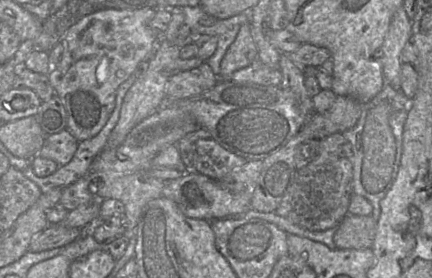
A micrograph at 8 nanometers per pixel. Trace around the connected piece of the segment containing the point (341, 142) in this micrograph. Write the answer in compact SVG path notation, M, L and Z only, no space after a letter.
M335 133L320 139L315 157L304 167L296 169L292 184L274 213L309 231L324 231L336 227L343 217L343 202L349 194L352 172L353 149L343 134Z

